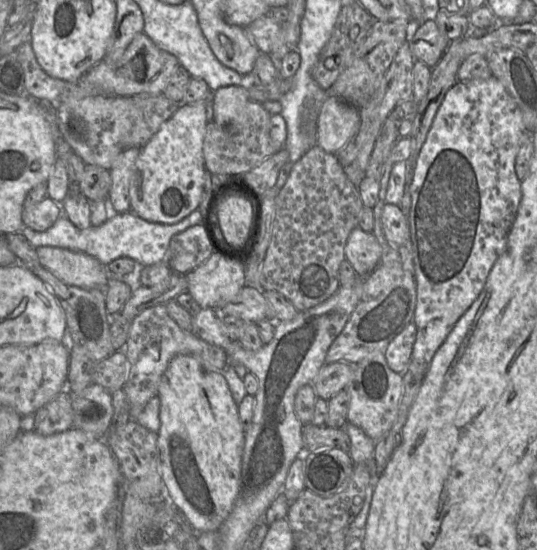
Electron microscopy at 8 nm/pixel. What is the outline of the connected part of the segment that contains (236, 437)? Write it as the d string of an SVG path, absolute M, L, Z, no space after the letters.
M177 355L168 364L161 377L156 395L160 400L160 427L157 432L157 447L159 450L161 476L167 489L167 498L184 514L188 522L198 533L217 530L230 514L238 497L241 484L241 460L245 440L245 430L239 419L238 404L232 398L228 384L222 372L210 372L204 369L200 362L189 355Z

